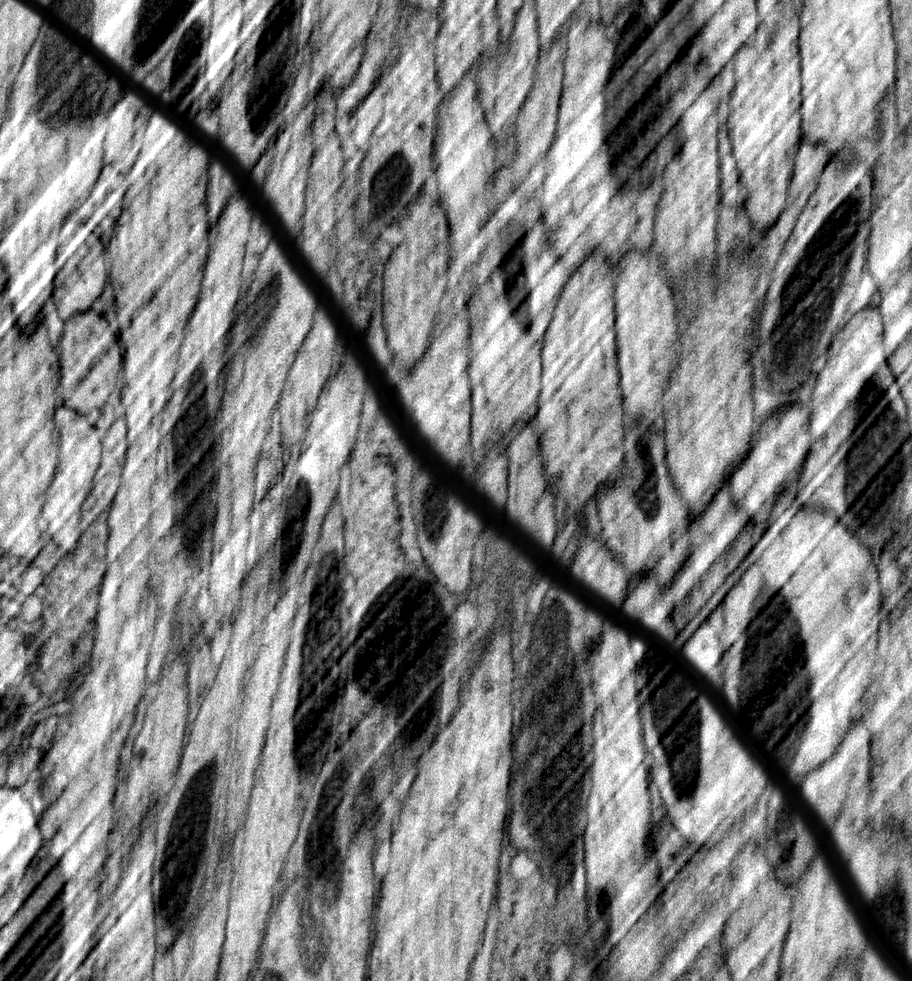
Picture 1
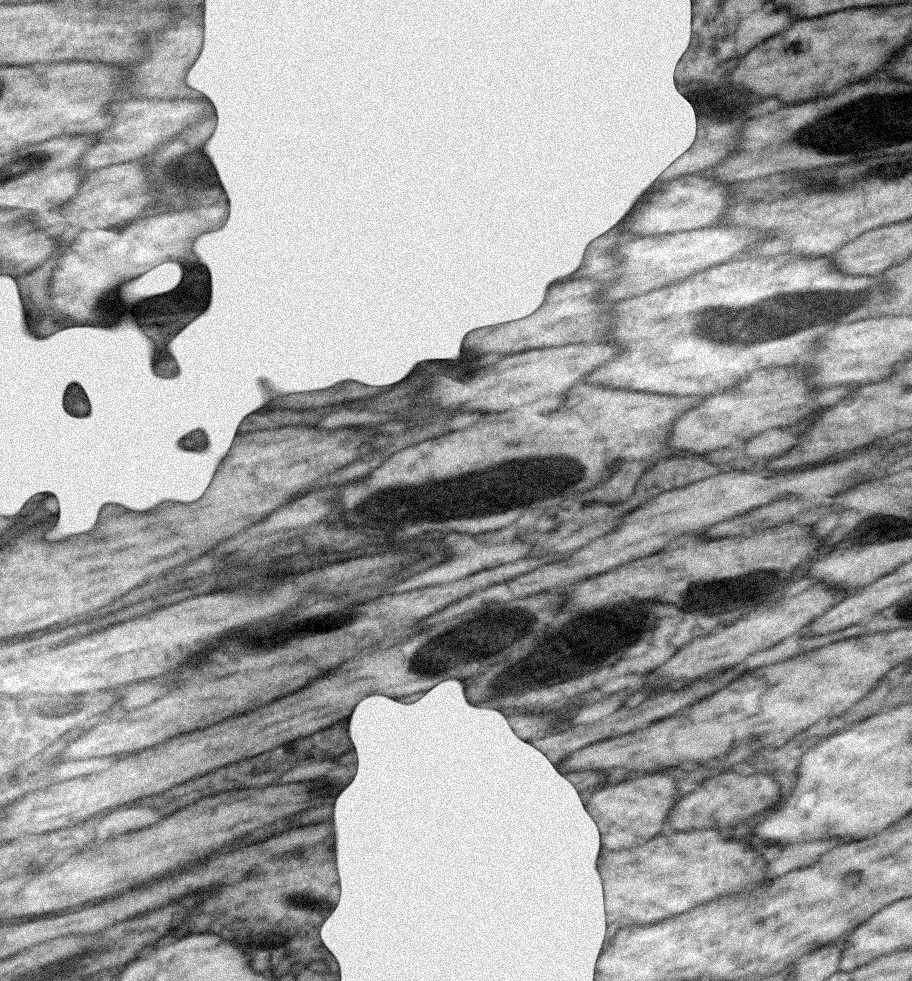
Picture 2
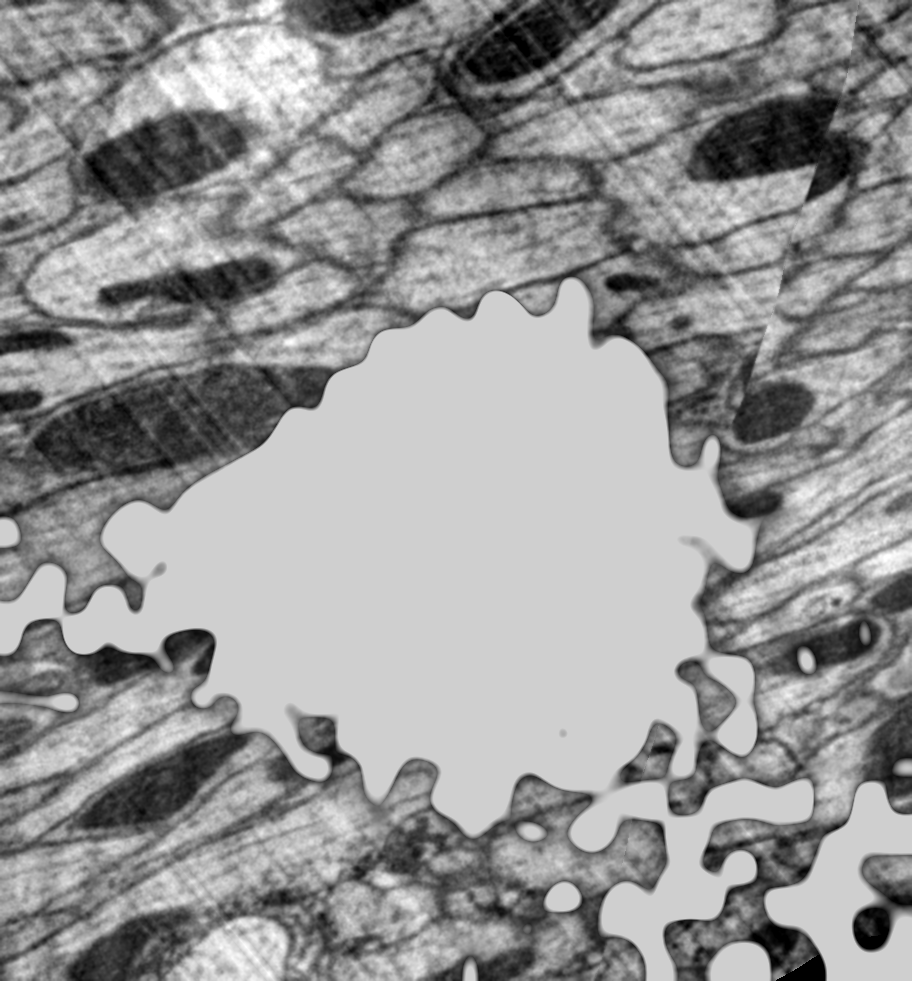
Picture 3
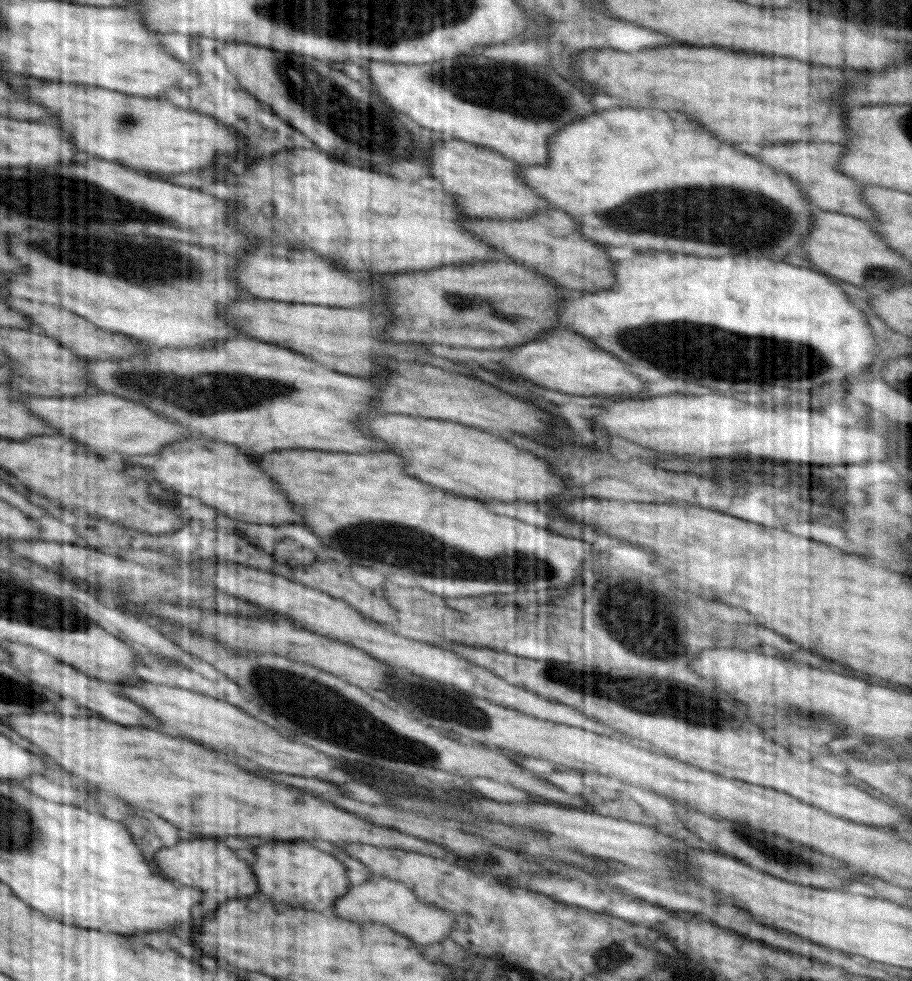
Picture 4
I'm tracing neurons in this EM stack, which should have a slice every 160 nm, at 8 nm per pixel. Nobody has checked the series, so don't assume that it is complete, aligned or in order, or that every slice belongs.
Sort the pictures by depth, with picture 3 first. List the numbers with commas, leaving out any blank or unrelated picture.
3, 1, 4, 2

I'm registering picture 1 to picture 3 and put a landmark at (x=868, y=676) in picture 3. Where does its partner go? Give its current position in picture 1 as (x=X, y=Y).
(x=151, y=139)

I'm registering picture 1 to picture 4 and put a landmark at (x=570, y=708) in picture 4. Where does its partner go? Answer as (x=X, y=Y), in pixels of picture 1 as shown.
(x=294, y=581)

